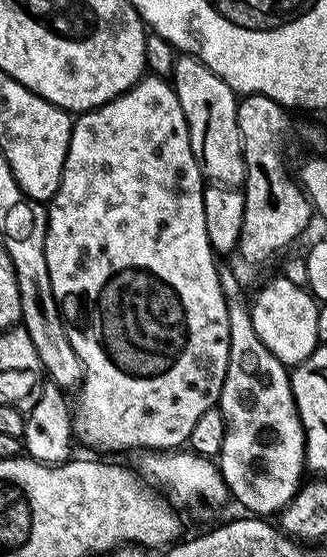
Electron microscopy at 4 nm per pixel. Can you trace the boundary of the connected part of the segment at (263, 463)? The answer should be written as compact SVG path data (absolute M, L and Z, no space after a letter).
M226 268L219 269L218 279L220 280L220 288L222 295L226 298L226 307L228 308L228 328L230 329L230 351L228 352L228 372L224 376L224 384L222 385L222 396L220 399L220 409L224 420L226 421L226 435L224 436L224 444L222 451L216 455L218 468L222 472L222 478L226 481L227 488L230 489L230 498L238 501L243 506L243 511L249 512L254 516L271 516L277 515L286 507L294 498L294 493L298 491L300 483L303 481L304 475L302 470L307 469L306 465L306 433L302 427L302 421L298 415L296 408L296 400L292 396L292 388L290 387L290 370L280 360L276 360L276 356L272 356L272 352L268 352L268 348L264 348L264 340L260 340L260 336L256 336L256 327L252 325L252 316L250 315L250 306L248 298L242 295L242 282Z

